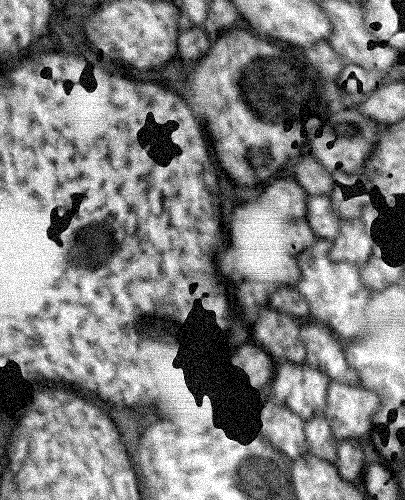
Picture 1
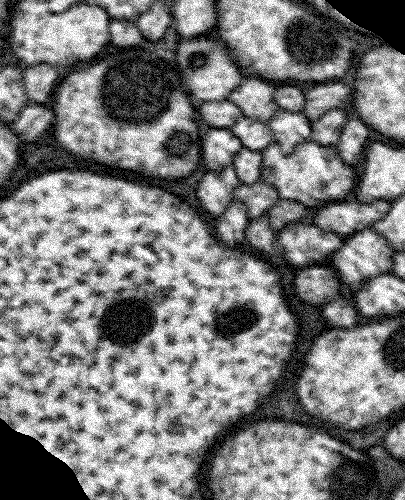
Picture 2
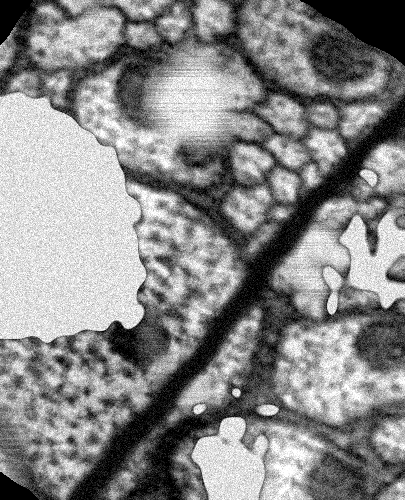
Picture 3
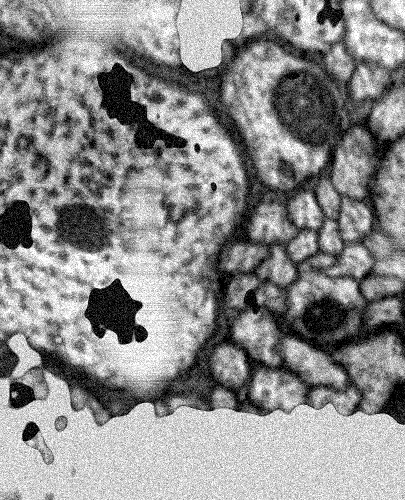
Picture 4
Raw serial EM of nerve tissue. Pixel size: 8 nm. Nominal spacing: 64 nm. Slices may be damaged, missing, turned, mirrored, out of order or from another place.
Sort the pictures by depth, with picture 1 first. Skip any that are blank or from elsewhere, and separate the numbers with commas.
1, 2, 3, 4

